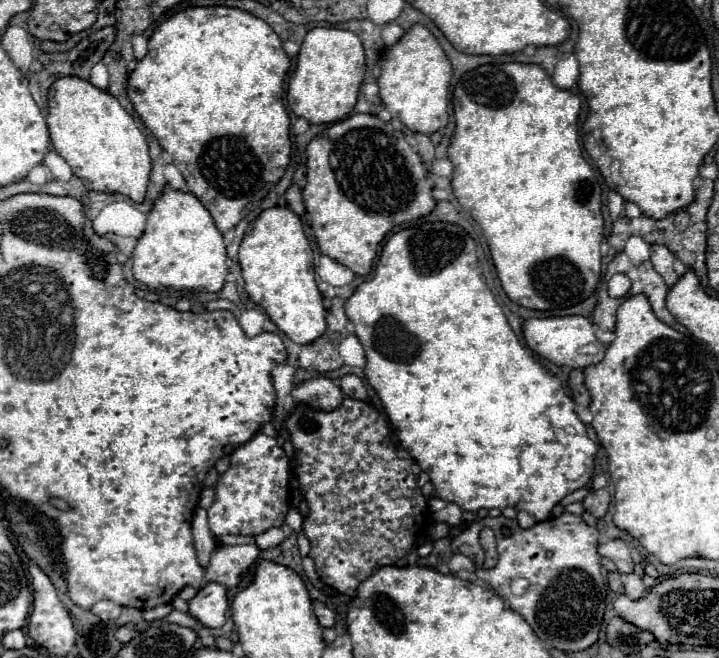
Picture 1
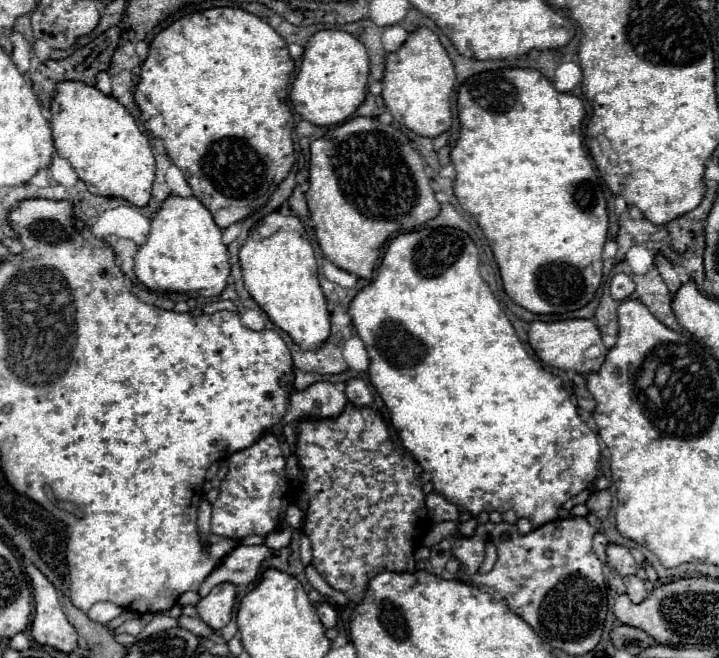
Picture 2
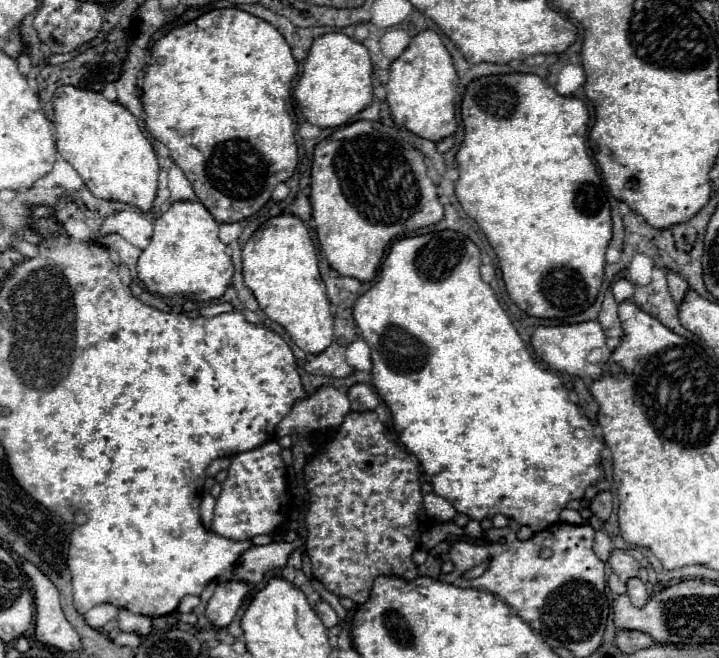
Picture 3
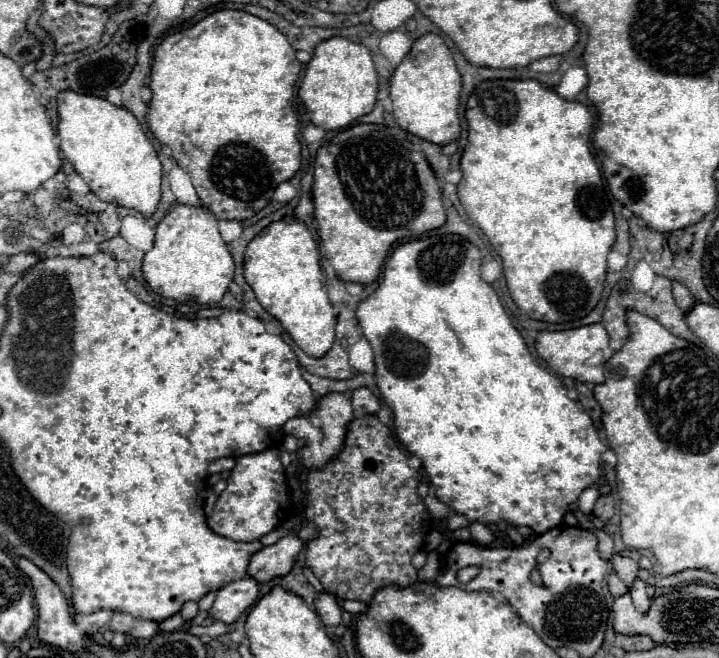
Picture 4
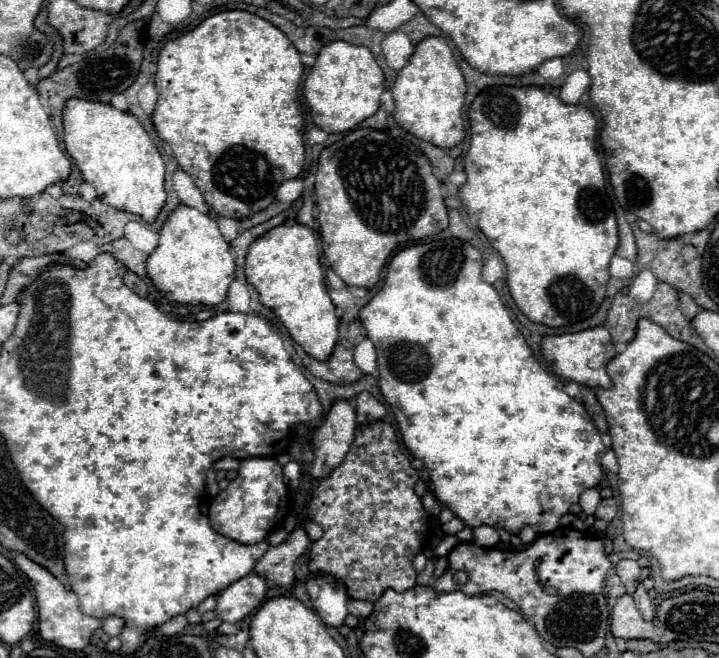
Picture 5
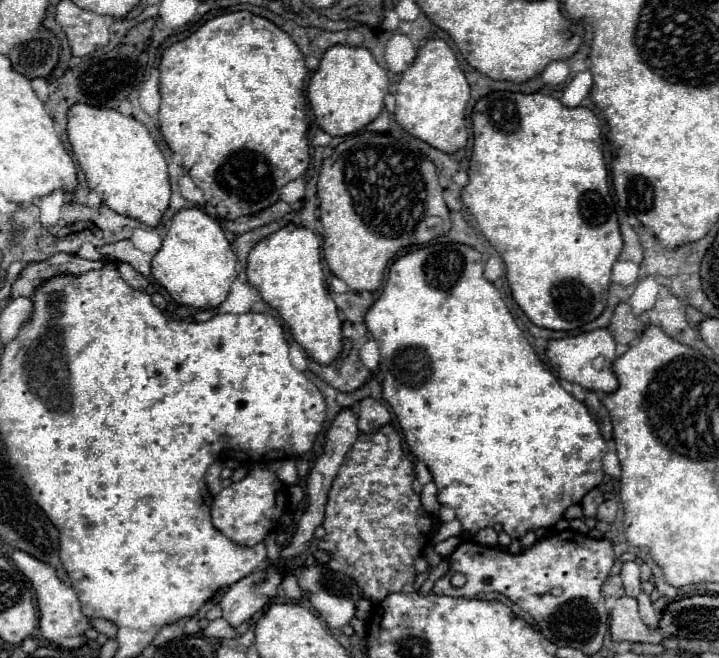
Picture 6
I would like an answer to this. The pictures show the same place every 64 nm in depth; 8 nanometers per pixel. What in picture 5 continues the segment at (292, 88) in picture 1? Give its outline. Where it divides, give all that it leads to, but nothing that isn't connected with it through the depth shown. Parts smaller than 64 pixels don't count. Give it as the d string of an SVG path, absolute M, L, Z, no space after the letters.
M334 40L316 56L316 64L310 68L304 80L302 94L310 106L312 120L328 134L348 132L356 128L364 118L372 116L380 106L380 94L384 92L384 74L376 64L372 52L366 46L354 46L344 40Z

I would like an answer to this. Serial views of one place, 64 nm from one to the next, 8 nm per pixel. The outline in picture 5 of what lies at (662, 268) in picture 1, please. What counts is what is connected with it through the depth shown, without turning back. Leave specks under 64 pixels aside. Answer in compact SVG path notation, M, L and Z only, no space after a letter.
M678 290L678 304L680 304L680 310L684 312L684 316L688 320L692 320L700 312L700 306L694 302L694 298L682 290Z

